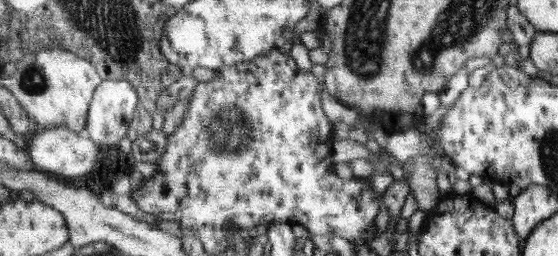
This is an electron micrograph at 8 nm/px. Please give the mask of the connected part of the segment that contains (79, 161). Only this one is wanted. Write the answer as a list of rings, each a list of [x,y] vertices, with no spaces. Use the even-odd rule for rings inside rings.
[[[59,126],[56,128],[39,128],[33,133],[27,151],[34,162],[35,169],[39,172],[46,172],[56,178],[81,177],[87,175],[96,159],[99,156],[99,145],[93,139],[86,139],[79,136],[76,131]]]

